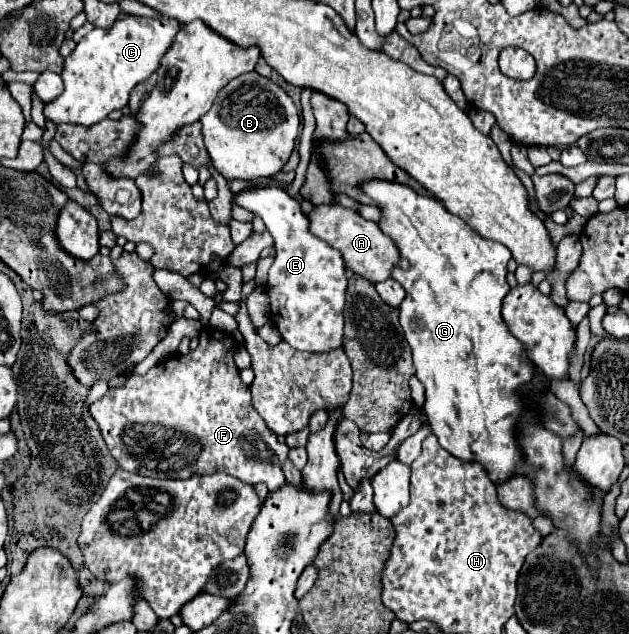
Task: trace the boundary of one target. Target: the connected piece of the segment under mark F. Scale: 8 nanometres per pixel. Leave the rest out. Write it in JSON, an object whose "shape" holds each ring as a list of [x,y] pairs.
{"shape":[[[205,327],[195,351],[189,355],[173,353],[169,359],[155,365],[147,375],[133,375],[123,387],[109,389],[101,401],[91,405],[89,411],[101,429],[109,453],[125,471],[159,479],[187,479],[193,475],[225,471],[243,483],[263,481],[269,491],[277,491],[285,485],[281,465],[289,461],[289,447],[277,441],[277,435],[253,409],[251,391],[239,379],[239,369],[233,363],[237,343],[233,337],[223,335],[229,333]]]}

